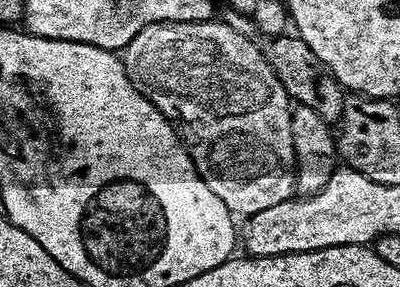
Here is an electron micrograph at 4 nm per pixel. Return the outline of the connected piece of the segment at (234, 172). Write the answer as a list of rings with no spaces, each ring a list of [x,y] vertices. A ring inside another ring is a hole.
[[[224,20],[160,21],[143,27],[123,50],[131,83],[177,130],[199,175],[223,199],[229,212],[242,218],[290,200],[295,193],[295,158],[291,143],[291,98],[267,63],[256,40],[239,35]]]

